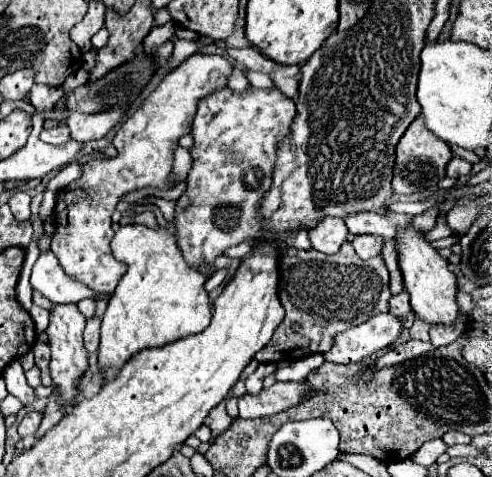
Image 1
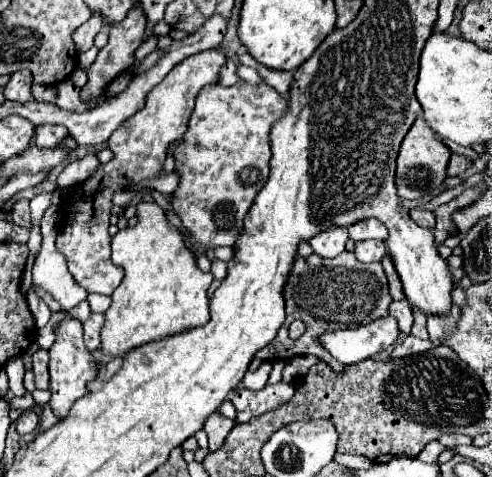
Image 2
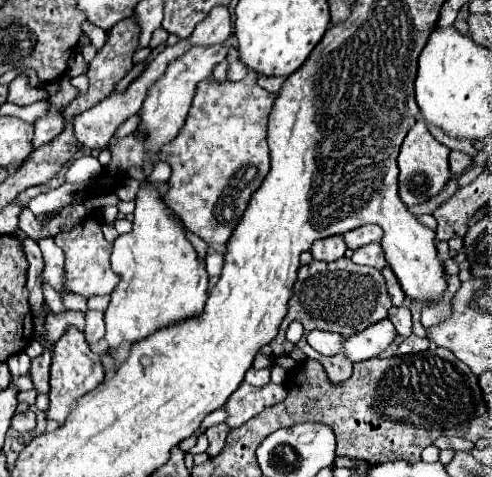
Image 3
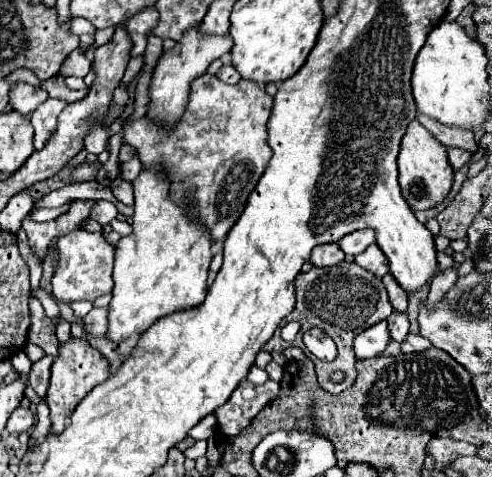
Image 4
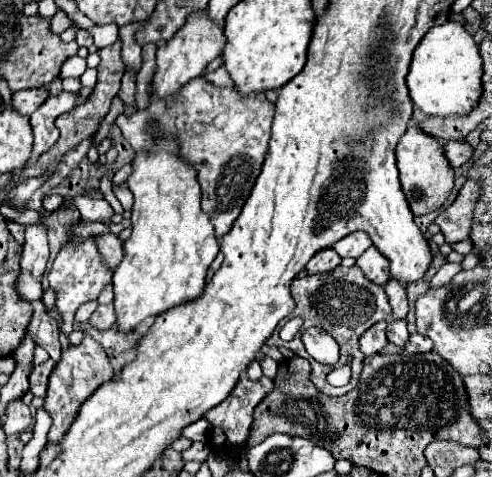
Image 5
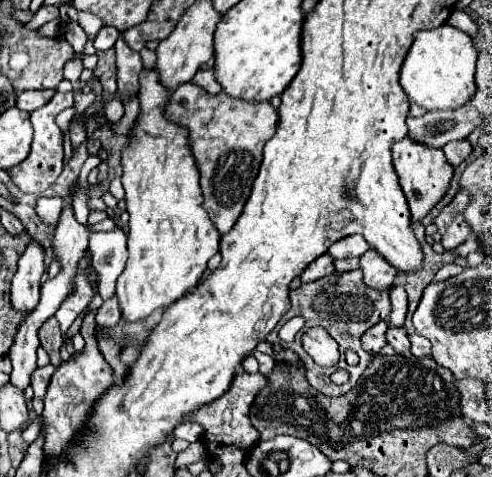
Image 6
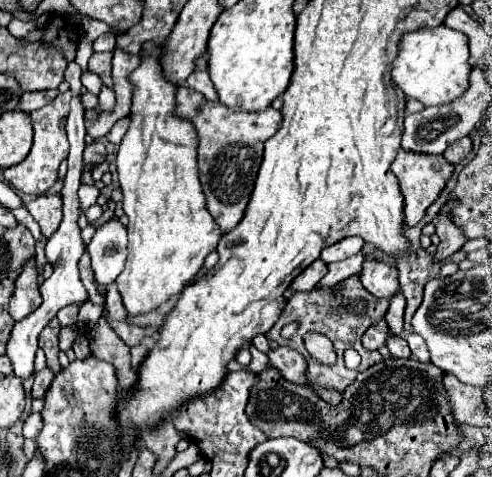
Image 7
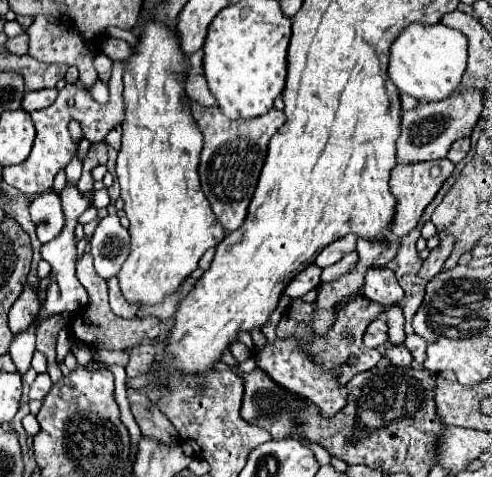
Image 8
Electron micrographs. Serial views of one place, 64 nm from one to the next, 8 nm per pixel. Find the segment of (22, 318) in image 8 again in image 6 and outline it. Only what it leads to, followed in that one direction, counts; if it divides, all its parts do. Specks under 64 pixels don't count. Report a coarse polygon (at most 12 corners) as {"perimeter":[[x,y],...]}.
{"perimeter":[[32,238],[12,278],[12,304],[20,312],[39,302],[46,272],[44,246]]}

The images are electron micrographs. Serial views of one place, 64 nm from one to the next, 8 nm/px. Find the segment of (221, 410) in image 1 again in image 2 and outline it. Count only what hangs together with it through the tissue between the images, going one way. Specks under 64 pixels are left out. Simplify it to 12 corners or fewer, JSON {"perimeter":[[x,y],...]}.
{"perimeter":[[218,410],[206,418],[204,430],[210,452],[222,446],[234,420]]}

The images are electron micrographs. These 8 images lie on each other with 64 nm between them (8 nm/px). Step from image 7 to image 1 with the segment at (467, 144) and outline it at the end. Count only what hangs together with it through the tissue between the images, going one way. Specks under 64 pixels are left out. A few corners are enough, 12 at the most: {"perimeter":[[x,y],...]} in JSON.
{"perimeter":[[452,158],[446,176],[460,178],[470,174],[472,164],[462,158]]}

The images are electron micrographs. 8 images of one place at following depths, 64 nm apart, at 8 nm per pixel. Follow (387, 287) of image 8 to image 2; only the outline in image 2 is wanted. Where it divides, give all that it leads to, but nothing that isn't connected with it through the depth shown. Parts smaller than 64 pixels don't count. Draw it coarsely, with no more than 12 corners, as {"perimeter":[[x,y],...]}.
{"perimeter":[[382,240],[354,246],[360,262],[378,262],[386,254]]}

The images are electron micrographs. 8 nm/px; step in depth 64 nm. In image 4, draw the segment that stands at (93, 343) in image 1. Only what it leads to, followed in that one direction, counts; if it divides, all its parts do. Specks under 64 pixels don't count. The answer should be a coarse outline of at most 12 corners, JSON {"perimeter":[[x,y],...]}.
{"perimeter":[[92,308],[84,316],[94,338],[106,336],[106,308]]}

